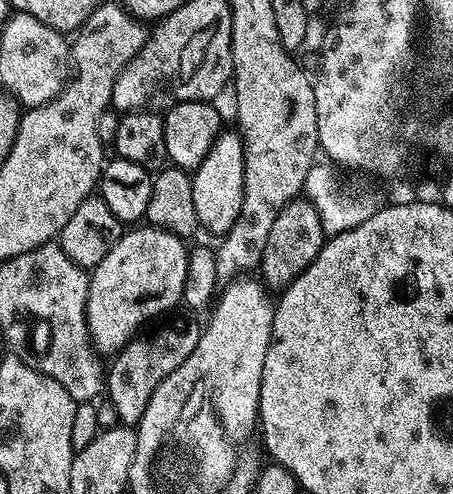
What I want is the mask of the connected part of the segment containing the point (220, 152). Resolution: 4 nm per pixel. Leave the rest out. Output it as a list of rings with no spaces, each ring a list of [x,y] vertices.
[[[220,131],[213,142],[209,154],[201,162],[201,166],[194,169],[193,206],[197,209],[197,218],[204,229],[211,232],[225,234],[237,222],[237,214],[241,214],[241,198],[245,186],[245,150],[243,138],[238,131]]]

